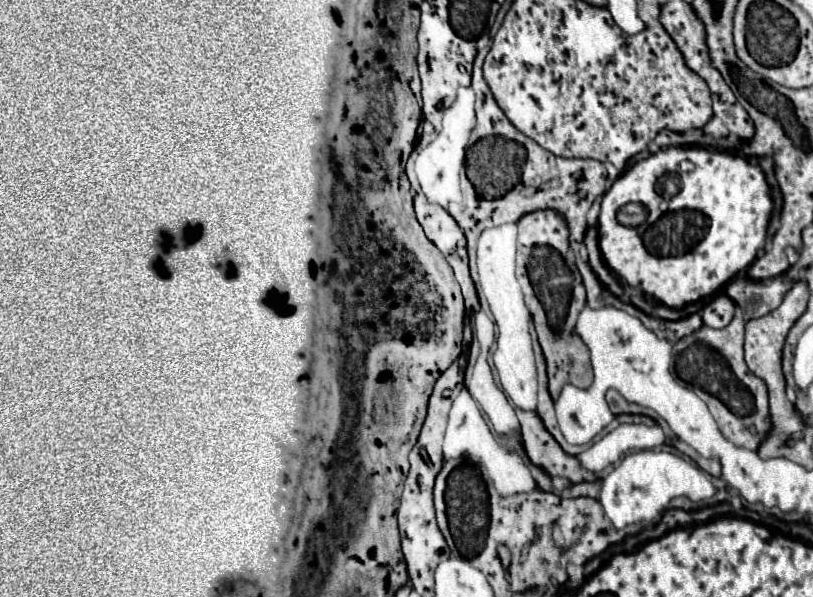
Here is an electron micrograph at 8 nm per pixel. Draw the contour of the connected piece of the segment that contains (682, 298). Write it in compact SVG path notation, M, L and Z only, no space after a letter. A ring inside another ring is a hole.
M670 146L664 150L658 150L656 154L650 154L646 160L640 160L638 164L634 164L628 172L624 172L614 184L612 188L604 194L602 198L602 212L598 218L598 232L600 232L600 250L602 256L606 260L606 264L630 286L640 286L644 290L644 294L654 296L656 300L660 300L662 304L670 306L670 308L682 308L690 302L696 302L704 296L714 294L716 290L720 290L728 280L732 280L742 268L750 266L754 262L754 258L758 256L758 252L764 248L766 244L766 232L768 232L768 222L774 210L774 200L770 194L770 184L766 180L766 174L762 172L762 168L758 164L750 164L744 156L726 152L726 150L706 150L706 148L680 148L680 146ZM682 160L690 160L694 164L692 172L682 172L680 170L680 162Z

